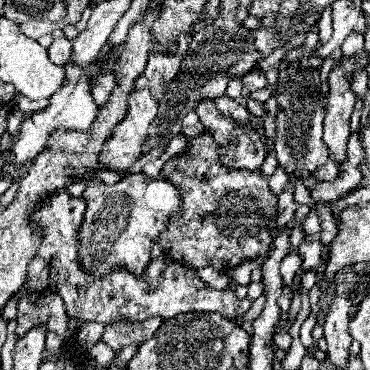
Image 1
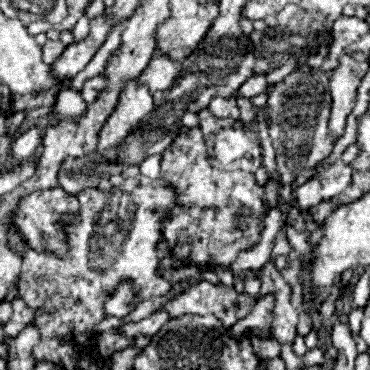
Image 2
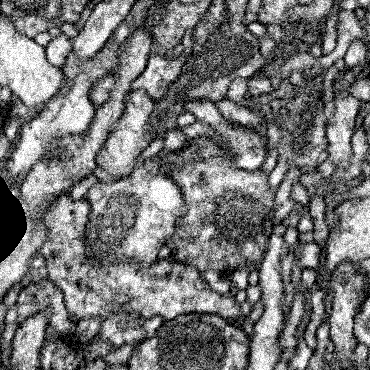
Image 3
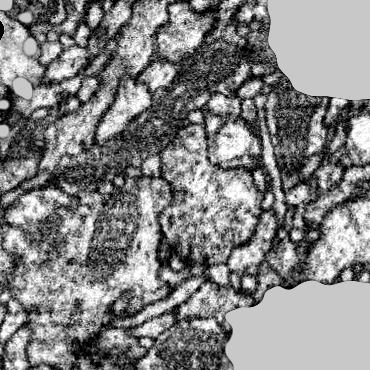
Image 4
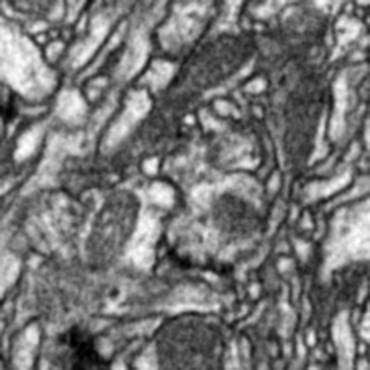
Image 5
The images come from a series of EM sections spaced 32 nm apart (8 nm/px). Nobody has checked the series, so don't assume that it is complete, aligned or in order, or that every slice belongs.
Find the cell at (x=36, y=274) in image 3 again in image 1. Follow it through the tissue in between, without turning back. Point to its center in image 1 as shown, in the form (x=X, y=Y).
(x=38, y=279)

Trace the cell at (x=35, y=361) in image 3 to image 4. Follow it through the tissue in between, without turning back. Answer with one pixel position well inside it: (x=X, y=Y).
(x=15, y=363)

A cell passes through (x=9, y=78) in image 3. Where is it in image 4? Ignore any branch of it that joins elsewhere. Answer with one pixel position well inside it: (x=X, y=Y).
(x=13, y=56)

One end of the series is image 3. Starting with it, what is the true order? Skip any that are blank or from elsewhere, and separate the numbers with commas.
3, 1, 5, 2, 4

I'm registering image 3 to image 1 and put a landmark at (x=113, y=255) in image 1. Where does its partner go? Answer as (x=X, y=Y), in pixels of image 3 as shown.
(x=119, y=254)

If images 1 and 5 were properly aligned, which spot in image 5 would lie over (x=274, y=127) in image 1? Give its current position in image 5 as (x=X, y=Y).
(x=276, y=129)

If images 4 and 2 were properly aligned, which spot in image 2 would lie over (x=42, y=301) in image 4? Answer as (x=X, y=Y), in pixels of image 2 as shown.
(x=44, y=302)

